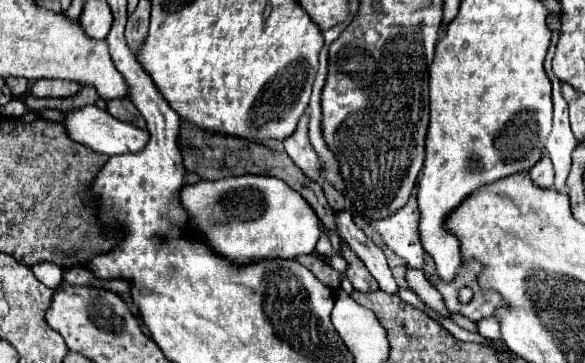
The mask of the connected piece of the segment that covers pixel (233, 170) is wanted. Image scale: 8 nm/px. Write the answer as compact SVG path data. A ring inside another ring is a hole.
M181 128L179 132L181 142L191 148L183 148L183 162L189 172L201 174L205 180L217 180L217 178L229 178L229 176L245 176L245 174L263 174L263 176L275 176L281 178L289 188L297 190L317 212L319 220L325 224L329 232L337 232L337 222L335 222L335 210L329 206L323 188L317 182L311 182L295 164L291 158L287 158L285 152L271 150L269 146L249 142L245 138L237 136L227 136L227 134L215 134L207 132L201 128Z

